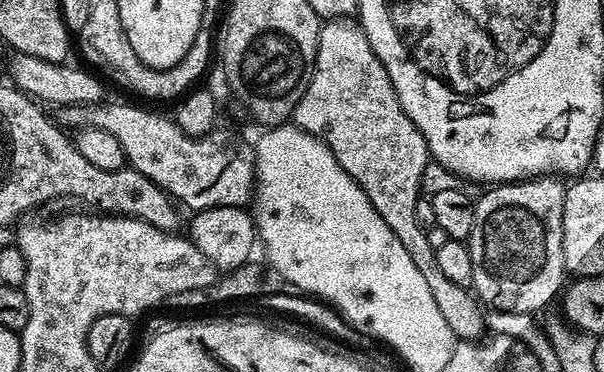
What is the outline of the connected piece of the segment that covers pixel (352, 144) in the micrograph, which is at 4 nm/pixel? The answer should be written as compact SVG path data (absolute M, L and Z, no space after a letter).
M357 18L327 19L319 26L314 75L310 79L304 97L300 97L292 119L300 130L306 131L309 135L319 136L322 142L328 145L328 149L332 149L336 161L340 161L342 168L357 181L360 189L364 189L376 213L380 213L380 217L388 221L388 229L392 229L392 233L400 237L400 245L404 245L408 257L412 257L416 269L420 269L428 290L432 292L432 297L436 297L436 306L443 314L444 321L448 321L448 325L454 330L455 336L462 341L477 341L483 338L488 331L483 304L471 288L452 285L452 281L444 277L440 264L436 262L436 253L428 242L427 228L422 227L416 217L416 201L424 195L422 190L424 169L432 161L430 150L420 129L416 129L408 113L404 113L396 97L396 89L388 77L388 69L384 69L380 57L376 57Z

